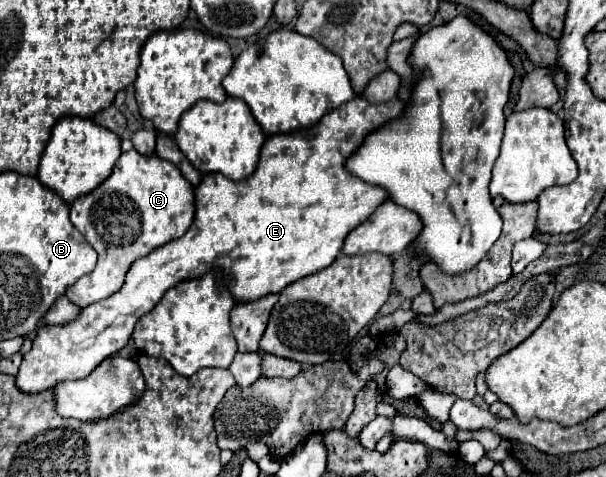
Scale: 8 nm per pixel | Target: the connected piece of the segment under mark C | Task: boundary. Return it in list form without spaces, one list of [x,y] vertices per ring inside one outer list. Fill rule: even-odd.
[[[135,149],[123,153],[113,173],[107,177],[107,181],[103,181],[103,185],[99,185],[99,189],[95,189],[95,193],[87,193],[87,197],[79,197],[79,201],[71,203],[71,223],[75,225],[75,229],[79,229],[85,235],[85,239],[91,245],[95,245],[99,261],[95,271],[73,283],[65,295],[69,297],[69,301],[73,301],[79,307],[87,307],[91,303],[107,299],[109,295],[121,289],[125,273],[129,271],[135,259],[151,253],[159,245],[165,245],[181,237],[189,229],[193,215],[195,215],[193,189],[175,165],[163,161],[157,155],[141,155]]]

